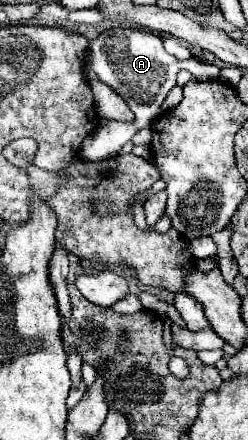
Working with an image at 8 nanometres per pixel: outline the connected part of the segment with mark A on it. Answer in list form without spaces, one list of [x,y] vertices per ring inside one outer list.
[[[110,27],[102,31],[90,45],[88,63],[96,71],[98,79],[104,85],[112,87],[130,105],[130,109],[136,113],[134,123],[138,129],[150,127],[158,119],[160,105],[166,99],[168,91],[176,85],[176,73],[180,69],[191,69],[193,76],[201,81],[216,80],[220,75],[220,69],[214,64],[200,64],[195,58],[185,60],[184,63],[178,61],[166,53],[158,35],[134,27]]]

